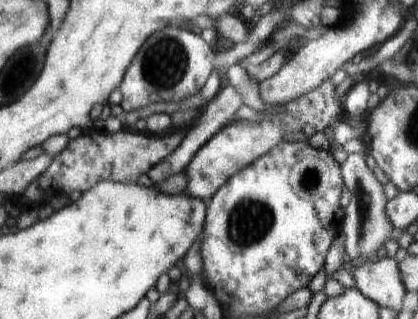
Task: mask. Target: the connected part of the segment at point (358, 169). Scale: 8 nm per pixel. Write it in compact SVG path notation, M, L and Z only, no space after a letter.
M359 153L348 154L347 159L341 163L341 174L343 185L350 193L350 203L344 208L344 225L341 225L345 237L345 253L352 260L370 257L384 245L392 233L393 227L386 215L386 194L382 183L378 182L372 170L366 166L363 155Z

